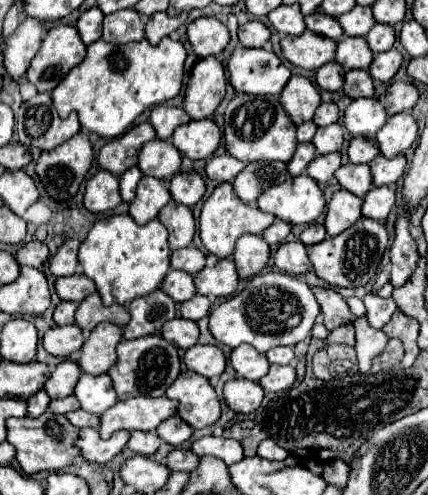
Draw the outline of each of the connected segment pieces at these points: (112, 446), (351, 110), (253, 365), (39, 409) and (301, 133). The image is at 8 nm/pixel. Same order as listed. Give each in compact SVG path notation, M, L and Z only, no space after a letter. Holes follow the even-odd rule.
M83 428L79 432L77 448L81 450L81 456L87 462L105 464L127 446L127 440L129 440L127 430L117 430L109 440L101 440L101 436L95 428Z
M357 98L345 110L345 128L351 136L373 138L377 130L387 122L385 106L375 98ZM353 132L373 132L373 134L353 134Z
M241 344L239 348L235 348L231 352L231 358L229 360L231 360L231 366L235 368L235 372L241 378L247 378L247 380L255 380L257 382L269 370L269 362L267 362L265 354L257 352L249 344Z
M39 390L35 396L31 396L27 400L27 414L37 418L37 416L41 416L47 410L47 406L49 406L49 396L47 396L45 390Z
M303 122L301 126L297 126L297 140L299 142L311 142L315 130L317 130L317 126L313 122Z

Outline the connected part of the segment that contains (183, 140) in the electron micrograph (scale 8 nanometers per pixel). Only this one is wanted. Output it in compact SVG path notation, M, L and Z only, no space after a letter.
M211 118L191 120L183 126L177 126L171 138L173 146L191 160L210 158L221 142L221 132Z

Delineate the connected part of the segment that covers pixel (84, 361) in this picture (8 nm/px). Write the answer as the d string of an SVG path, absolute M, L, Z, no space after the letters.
M101 322L93 328L85 344L81 346L83 354L79 358L79 366L83 372L99 376L105 374L115 364L115 346L123 338L123 330L115 324Z

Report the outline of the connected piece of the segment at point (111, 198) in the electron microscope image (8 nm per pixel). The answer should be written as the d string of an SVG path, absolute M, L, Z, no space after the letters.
M99 170L93 178L87 180L83 206L89 212L107 212L115 208L119 202L121 202L119 180L113 174Z

